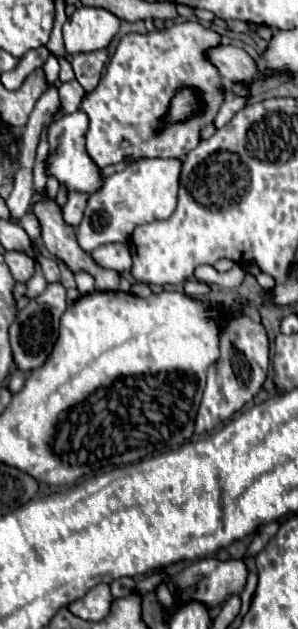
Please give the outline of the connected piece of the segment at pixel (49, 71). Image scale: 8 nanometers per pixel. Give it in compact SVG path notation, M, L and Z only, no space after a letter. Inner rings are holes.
M50 55L43 66L43 70L47 83L51 87L58 78L58 74L60 71L59 60L56 59L56 57Z

